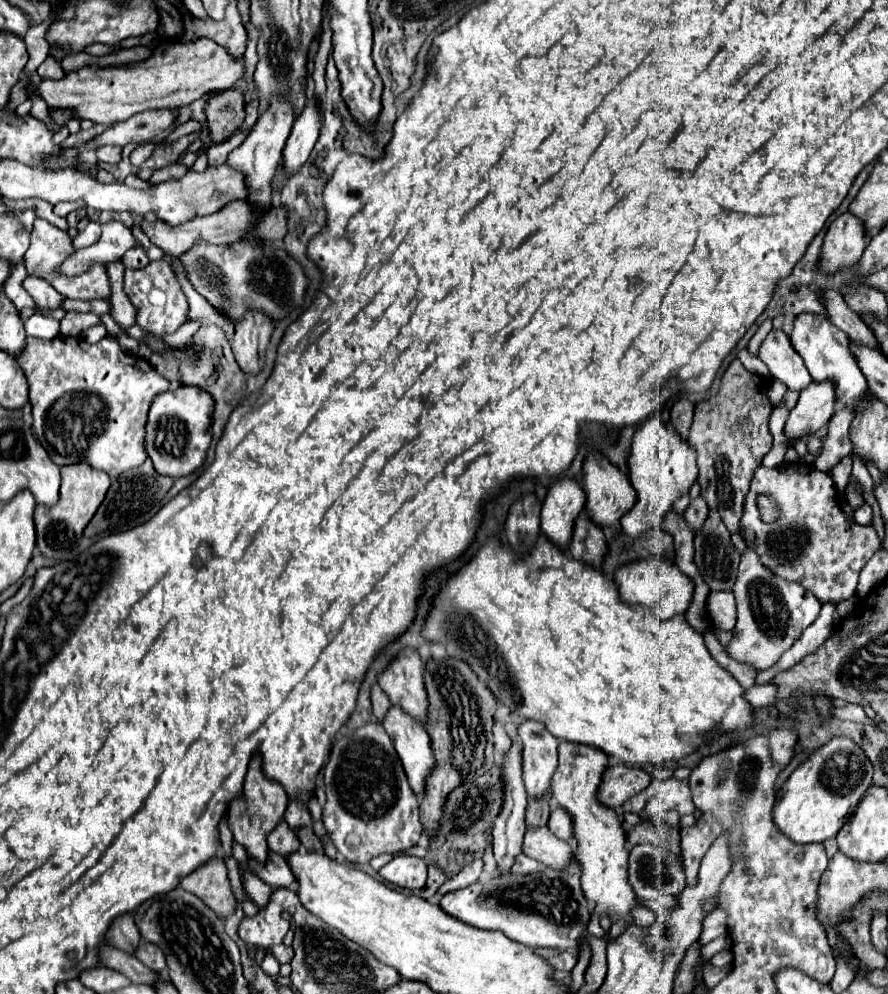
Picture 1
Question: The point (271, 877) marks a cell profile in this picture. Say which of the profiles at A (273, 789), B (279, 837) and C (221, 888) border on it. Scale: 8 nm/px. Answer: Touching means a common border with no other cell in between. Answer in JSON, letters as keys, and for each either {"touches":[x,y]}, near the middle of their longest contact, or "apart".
{"A":{"touches":[261,863]},"B":{"touches":[279,854]},"C":"apart"}

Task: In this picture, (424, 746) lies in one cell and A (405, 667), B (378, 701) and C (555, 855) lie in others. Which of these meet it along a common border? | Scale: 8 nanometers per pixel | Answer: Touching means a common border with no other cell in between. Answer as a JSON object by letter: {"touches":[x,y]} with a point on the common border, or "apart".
{"A":{"touches":[409,715]},"B":{"touches":[387,713]},"C":"apart"}

